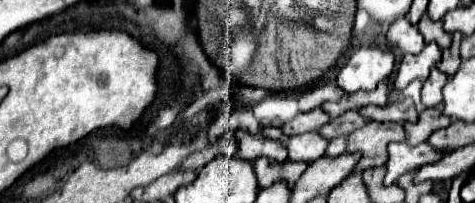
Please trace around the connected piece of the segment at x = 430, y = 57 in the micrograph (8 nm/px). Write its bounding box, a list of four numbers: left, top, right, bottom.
[395,44,441,90]

